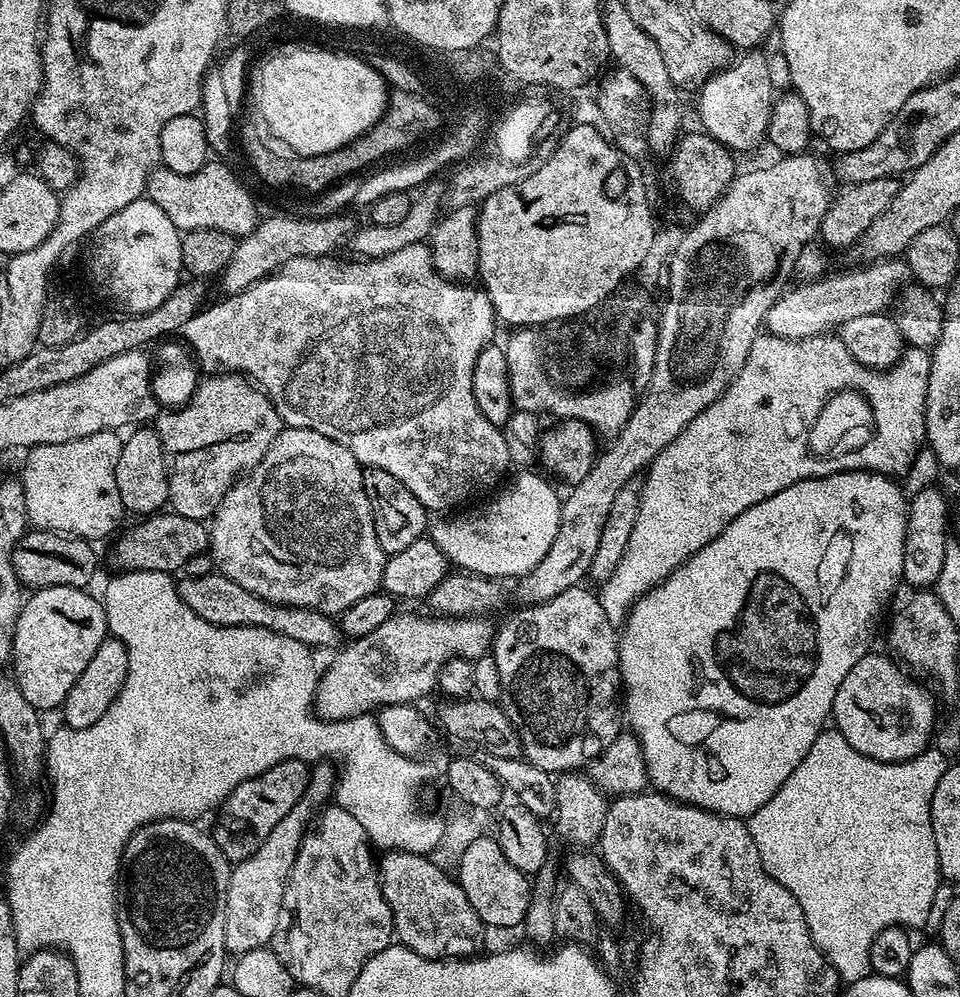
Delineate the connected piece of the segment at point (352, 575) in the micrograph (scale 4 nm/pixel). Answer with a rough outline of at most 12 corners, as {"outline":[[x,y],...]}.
{"outline":[[285,427],[210,517],[215,571],[291,608],[381,591],[364,468]]}

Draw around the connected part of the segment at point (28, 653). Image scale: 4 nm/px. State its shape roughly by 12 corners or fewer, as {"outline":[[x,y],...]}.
{"outline":[[83,588],[35,589],[14,630],[22,698],[59,709],[109,635]]}

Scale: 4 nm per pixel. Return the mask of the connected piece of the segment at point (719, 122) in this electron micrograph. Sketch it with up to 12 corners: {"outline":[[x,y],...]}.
{"outline":[[748,50],[700,85],[700,124],[733,153],[765,139],[774,86]]}

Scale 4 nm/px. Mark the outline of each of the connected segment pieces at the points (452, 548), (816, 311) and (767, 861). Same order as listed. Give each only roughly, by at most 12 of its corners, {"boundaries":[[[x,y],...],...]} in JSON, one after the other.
{"boundaries":[[[547,475],[505,483],[481,512],[448,514],[430,539],[449,565],[525,576],[558,535]],[[900,258],[789,287],[767,335],[823,336],[884,308],[909,279]],[[835,730],[746,823],[841,981],[931,918],[932,820]]]}

